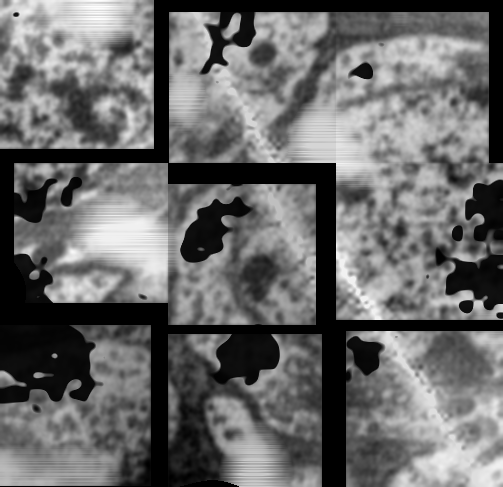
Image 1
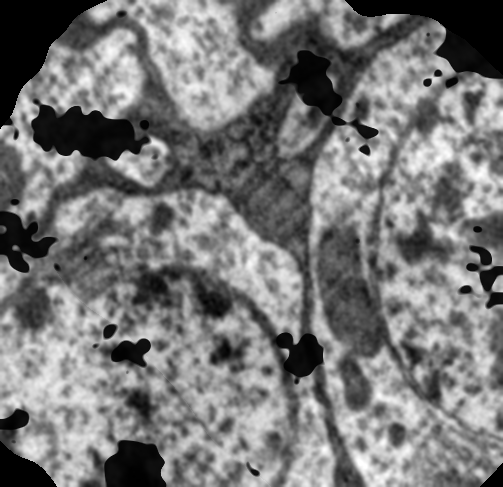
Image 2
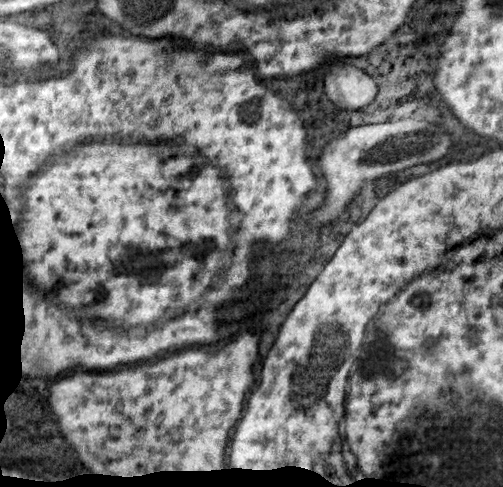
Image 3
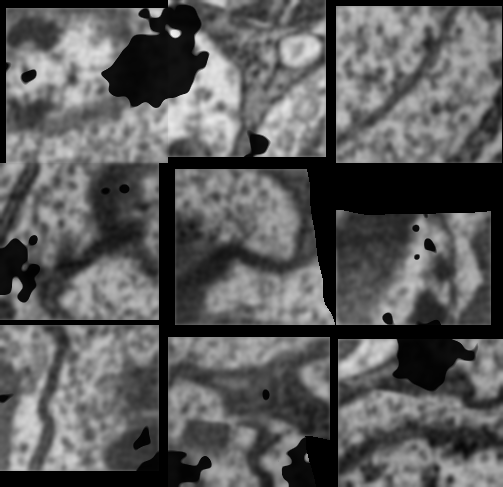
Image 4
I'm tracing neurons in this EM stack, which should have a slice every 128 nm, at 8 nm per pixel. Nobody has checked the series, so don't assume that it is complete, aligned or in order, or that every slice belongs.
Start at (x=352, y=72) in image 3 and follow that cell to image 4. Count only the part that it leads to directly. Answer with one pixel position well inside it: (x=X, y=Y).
(x=303, y=49)

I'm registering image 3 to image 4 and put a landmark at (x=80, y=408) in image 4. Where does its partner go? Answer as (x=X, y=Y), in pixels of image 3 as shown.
(x=228, y=370)

